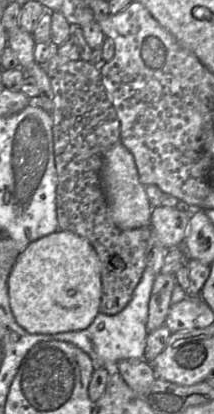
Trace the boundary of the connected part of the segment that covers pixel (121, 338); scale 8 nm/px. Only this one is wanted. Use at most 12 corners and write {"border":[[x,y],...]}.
{"border":[[146,267],[129,304],[84,330],[50,334],[86,352],[95,369],[144,359],[157,274]]}

